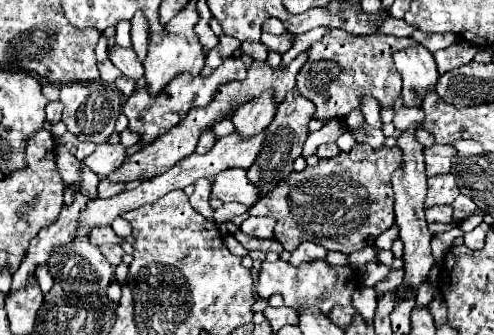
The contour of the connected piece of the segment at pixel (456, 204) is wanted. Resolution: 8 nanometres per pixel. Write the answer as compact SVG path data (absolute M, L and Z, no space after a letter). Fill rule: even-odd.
M459 195L455 201L453 201L453 215L457 215L457 219L467 219L469 215L473 215L477 209L477 205L473 203L473 199L465 197L465 195Z

